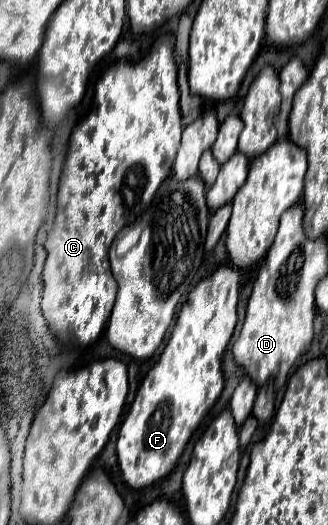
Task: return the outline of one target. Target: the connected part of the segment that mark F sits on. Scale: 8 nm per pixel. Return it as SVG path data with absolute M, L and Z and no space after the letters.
M230 265L202 279L182 303L172 337L158 363L144 377L118 431L116 455L122 479L132 489L148 487L170 475L194 429L224 389L222 353L236 327L240 273Z

